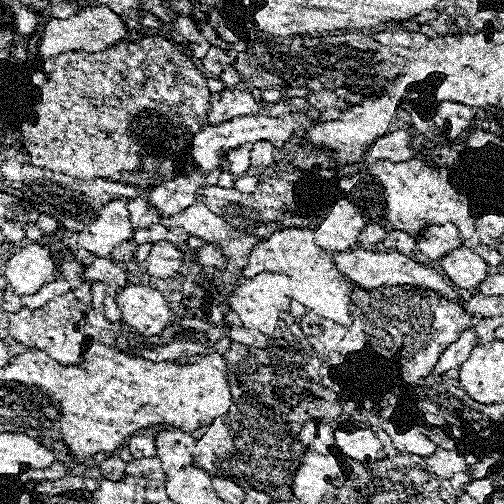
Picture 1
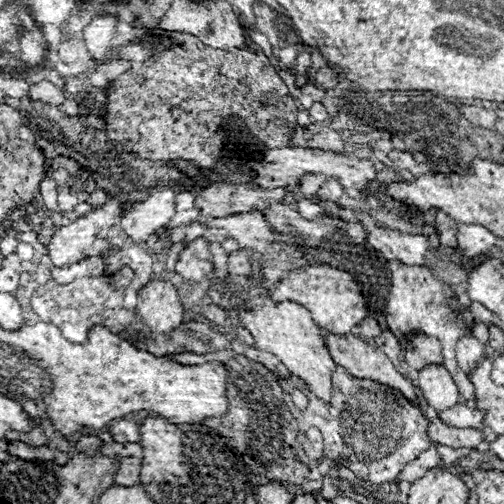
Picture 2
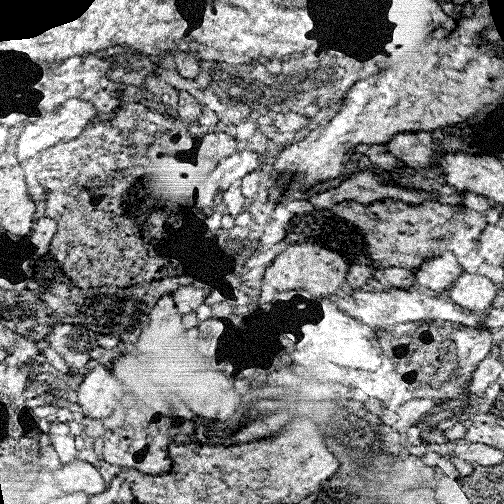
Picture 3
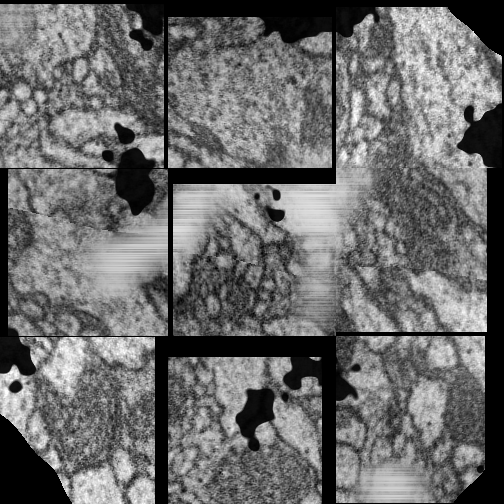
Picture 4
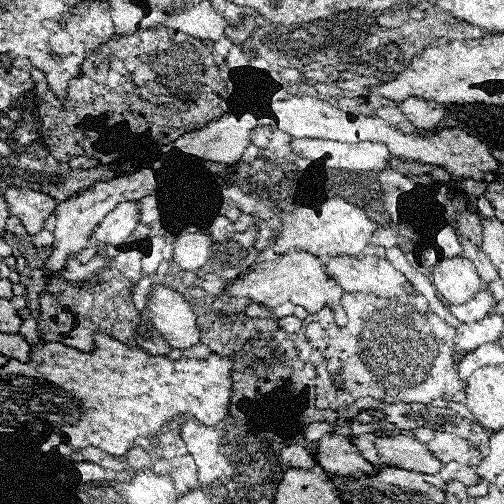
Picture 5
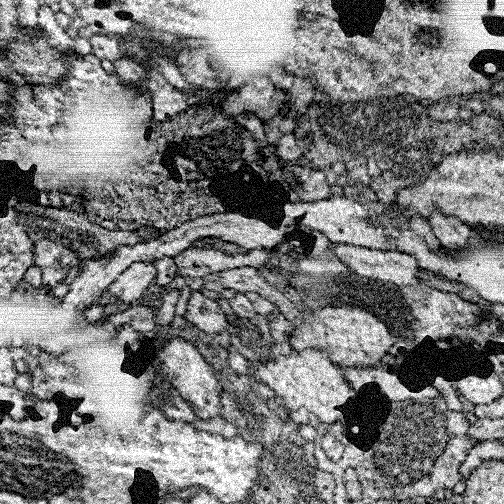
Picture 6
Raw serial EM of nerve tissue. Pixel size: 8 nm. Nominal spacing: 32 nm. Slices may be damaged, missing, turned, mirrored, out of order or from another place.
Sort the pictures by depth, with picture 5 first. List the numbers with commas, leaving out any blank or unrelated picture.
5, 6, 4, 2, 1, 3

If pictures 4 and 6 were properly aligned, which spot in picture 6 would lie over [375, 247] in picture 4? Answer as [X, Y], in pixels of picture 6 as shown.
[371, 193]

